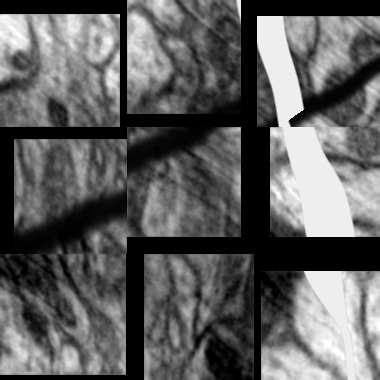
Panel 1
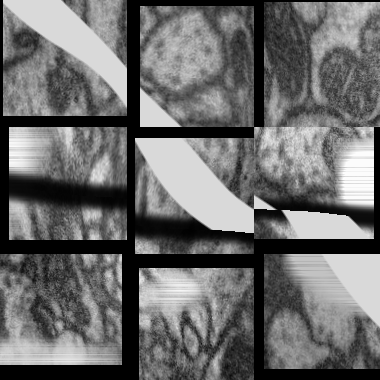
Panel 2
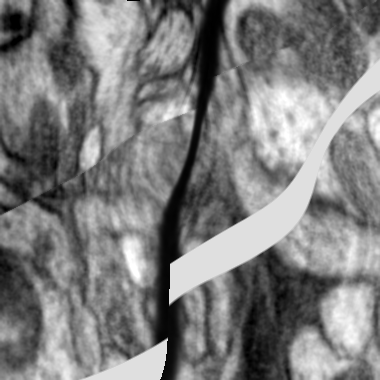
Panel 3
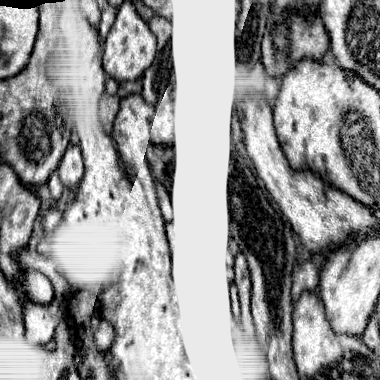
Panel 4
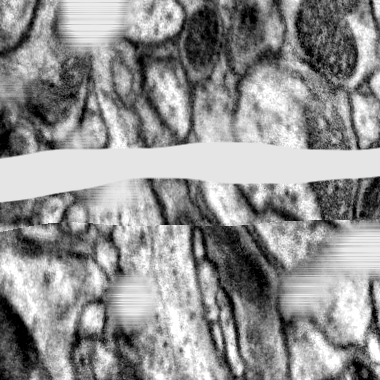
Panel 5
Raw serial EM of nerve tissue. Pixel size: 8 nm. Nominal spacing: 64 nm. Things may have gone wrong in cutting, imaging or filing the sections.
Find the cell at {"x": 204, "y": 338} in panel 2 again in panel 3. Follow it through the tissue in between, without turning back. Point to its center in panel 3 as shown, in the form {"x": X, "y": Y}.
{"x": 194, "y": 299}

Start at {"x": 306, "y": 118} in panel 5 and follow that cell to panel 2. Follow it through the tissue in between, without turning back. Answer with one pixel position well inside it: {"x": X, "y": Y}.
{"x": 300, "y": 142}

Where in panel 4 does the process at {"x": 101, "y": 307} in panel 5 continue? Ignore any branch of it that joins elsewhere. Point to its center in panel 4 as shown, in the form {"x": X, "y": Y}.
{"x": 41, "y": 322}

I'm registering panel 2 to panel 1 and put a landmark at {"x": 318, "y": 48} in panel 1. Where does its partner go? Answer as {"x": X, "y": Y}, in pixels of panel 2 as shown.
{"x": 322, "y": 27}

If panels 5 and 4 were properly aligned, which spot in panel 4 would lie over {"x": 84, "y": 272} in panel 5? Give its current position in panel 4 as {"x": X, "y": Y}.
{"x": 27, "y": 282}

